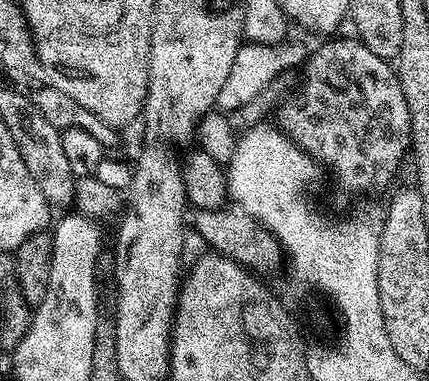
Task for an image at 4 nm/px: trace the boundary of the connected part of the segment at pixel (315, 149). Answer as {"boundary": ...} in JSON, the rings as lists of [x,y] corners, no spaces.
{"boundary":[[[336,36],[334,39],[327,39],[319,50],[312,52],[308,56],[301,69],[301,80],[298,82],[298,88],[286,99],[279,102],[277,106],[277,124],[283,133],[294,145],[299,145],[306,151],[311,158],[319,162],[324,170],[332,169],[335,172],[335,185],[343,193],[379,193],[382,189],[390,190],[392,188],[391,180],[395,177],[395,172],[399,169],[399,164],[403,161],[403,156],[408,156],[411,147],[411,124],[409,123],[409,107],[405,104],[405,95],[401,92],[401,83],[399,76],[395,73],[395,66],[391,61],[381,59],[365,47],[365,43],[356,39],[354,36],[348,37]]]}

